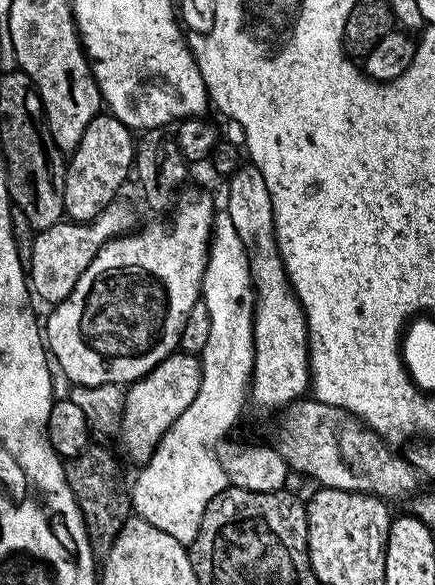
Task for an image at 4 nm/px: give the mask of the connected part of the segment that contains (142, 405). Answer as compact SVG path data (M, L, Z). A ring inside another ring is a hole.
M174 351L165 357L145 377L132 382L125 389L125 410L121 420L119 440L129 457L136 463L144 463L157 450L163 435L191 407L191 399L199 395L201 359L192 353Z

